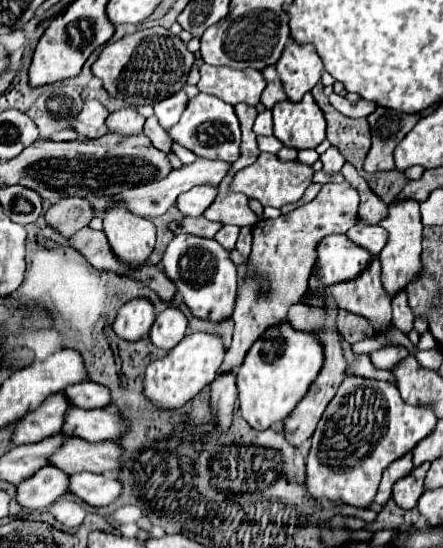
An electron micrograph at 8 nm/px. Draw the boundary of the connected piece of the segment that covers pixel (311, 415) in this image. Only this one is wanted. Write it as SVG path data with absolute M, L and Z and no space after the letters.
M329 302L327 310L329 310L329 318L327 318L327 322L325 322L325 332L319 334L319 340L321 340L321 344L325 346L325 364L323 364L323 370L319 372L319 376L317 376L315 382L311 384L309 392L305 394L305 398L303 398L303 400L297 404L297 408L285 418L285 436L287 436L287 440L289 440L291 444L295 444L295 446L301 446L301 444L315 432L315 426L317 426L321 414L325 412L327 404L329 404L331 398L335 396L341 380L347 376L347 362L345 362L345 358L343 358L343 350L341 350L339 336L337 336L337 324L335 324L337 306Z

